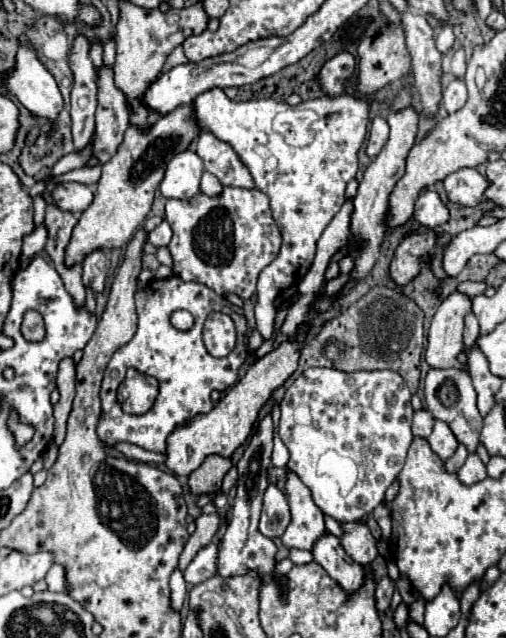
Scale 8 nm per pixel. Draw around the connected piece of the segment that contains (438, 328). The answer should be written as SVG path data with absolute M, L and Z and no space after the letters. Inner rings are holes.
M452 293L446 297L428 331L428 347L426 347L426 363L434 369L466 369L464 363L458 363L460 353L470 353L470 349L464 347L462 341L462 329L464 329L464 317L472 311L470 297L462 293Z

